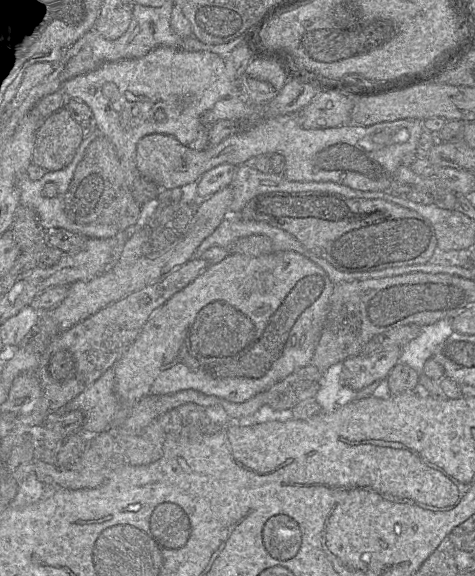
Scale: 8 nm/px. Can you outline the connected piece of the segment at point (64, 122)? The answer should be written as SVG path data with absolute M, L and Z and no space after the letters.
M61 107L46 117L35 132L31 164L44 171L61 169L82 140L78 122Z

